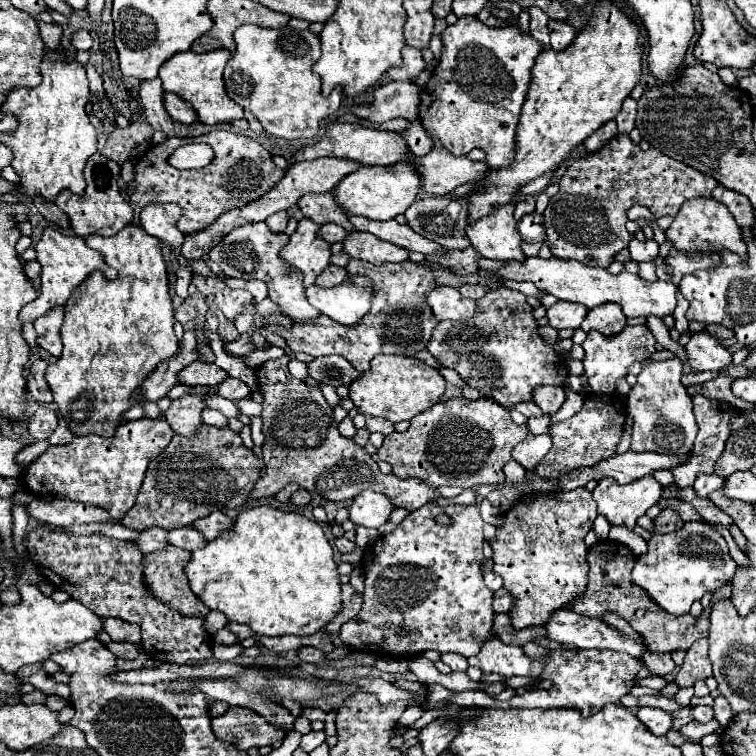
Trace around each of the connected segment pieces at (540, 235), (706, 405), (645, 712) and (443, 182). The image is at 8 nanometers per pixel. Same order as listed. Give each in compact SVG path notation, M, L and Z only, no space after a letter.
M529 213L525 215L519 225L517 225L517 231L521 233L523 241L529 241L529 243L535 243L535 241L545 241L545 227L543 227L543 217L539 213Z
M695 395L693 397L693 413L695 413L695 419L697 419L699 433L697 433L697 439L695 439L695 445L693 445L693 457L685 465L679 465L673 471L675 485L679 485L679 489L691 487L697 473L711 473L713 471L715 459L723 453L723 445L725 445L725 441L727 441L727 437L731 433L729 419L739 415L739 409L729 409L729 405L725 405L721 401L713 401L713 399L707 399L703 395Z
M641 707L637 713L637 719L645 727L649 727L649 731L655 735L665 735L673 723L673 715L669 711L655 709L655 707Z
M441 145L425 157L413 157L413 163L421 171L423 189L431 195L449 197L459 185L483 179L489 171L485 161L471 161L469 157L455 157Z

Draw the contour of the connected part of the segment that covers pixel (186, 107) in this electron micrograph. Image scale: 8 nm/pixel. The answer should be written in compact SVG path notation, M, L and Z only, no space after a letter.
M165 93L165 109L177 123L191 125L197 121L197 113L191 109L191 105L185 99L177 97L175 93Z

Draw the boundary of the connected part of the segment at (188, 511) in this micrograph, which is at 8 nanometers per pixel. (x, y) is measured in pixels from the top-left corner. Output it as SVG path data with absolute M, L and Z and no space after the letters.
M201 425L201 433L197 433L197 437L173 435L169 447L149 463L137 503L121 519L121 523L137 531L151 527L163 527L167 531L189 527L213 511L241 507L249 499L249 489L253 489L259 477L261 461L243 445L237 433L229 427L217 429Z

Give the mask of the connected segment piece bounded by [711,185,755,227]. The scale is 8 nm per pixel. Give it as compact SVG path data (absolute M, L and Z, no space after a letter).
M717 185L711 195L717 201L721 201L721 203L727 205L727 209L731 211L731 215L735 217L735 221L737 221L739 227L751 227L751 223L755 221L755 217L753 217L753 207L749 205L749 199L745 195L735 193L731 189L725 189L723 185Z

